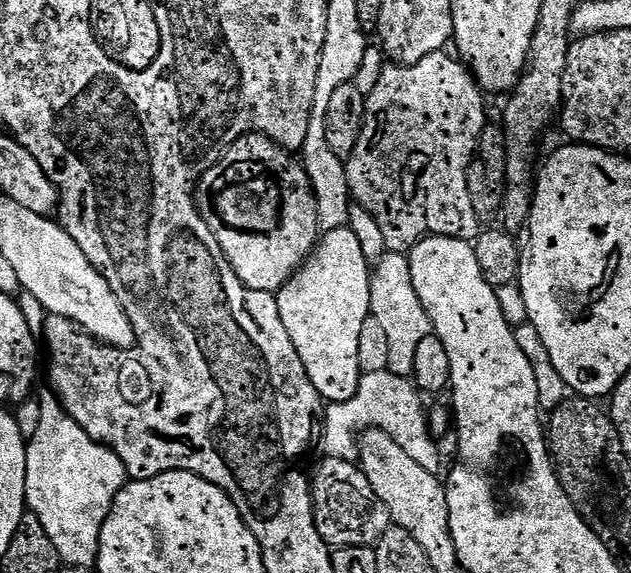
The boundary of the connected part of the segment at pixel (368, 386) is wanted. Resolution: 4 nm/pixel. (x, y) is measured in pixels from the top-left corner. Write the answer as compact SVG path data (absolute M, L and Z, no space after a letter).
M383 372L362 373L355 396L346 402L331 402L323 410L323 450L331 458L356 459L359 454L359 435L366 430L382 430L427 472L440 475L441 450L434 438L422 395L409 378Z

